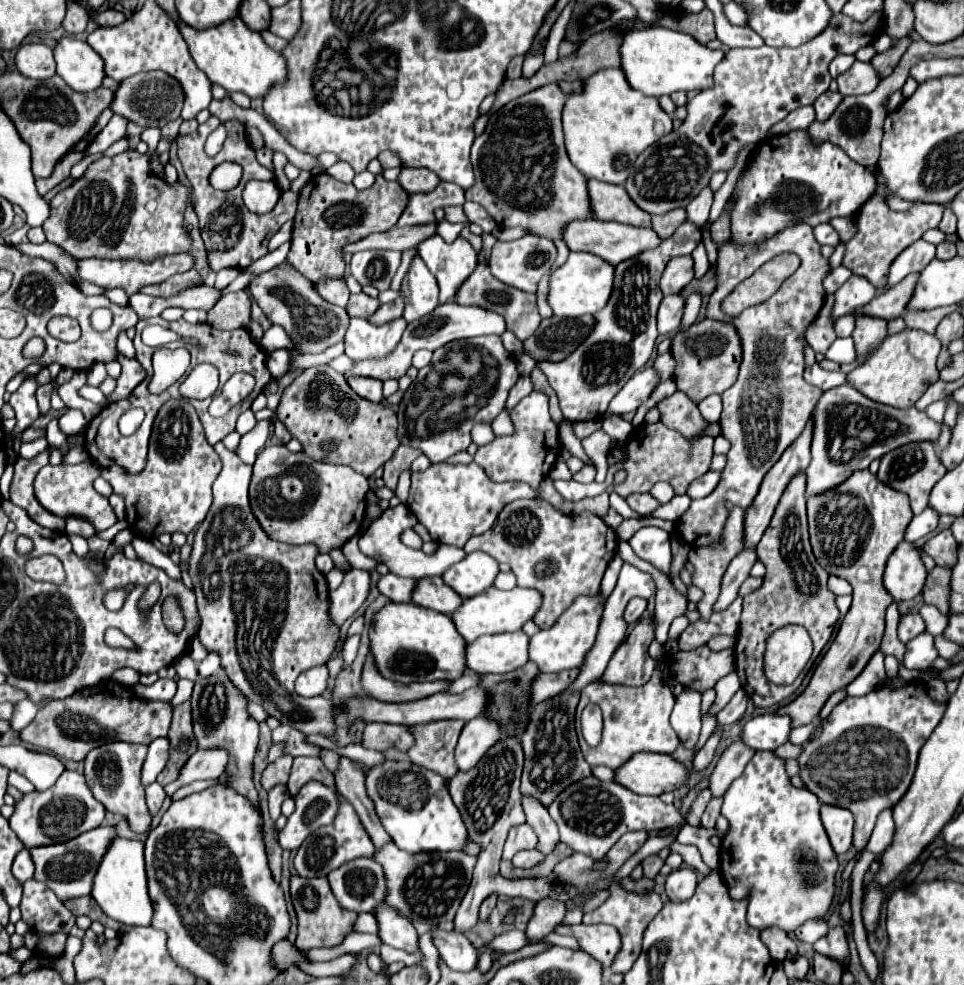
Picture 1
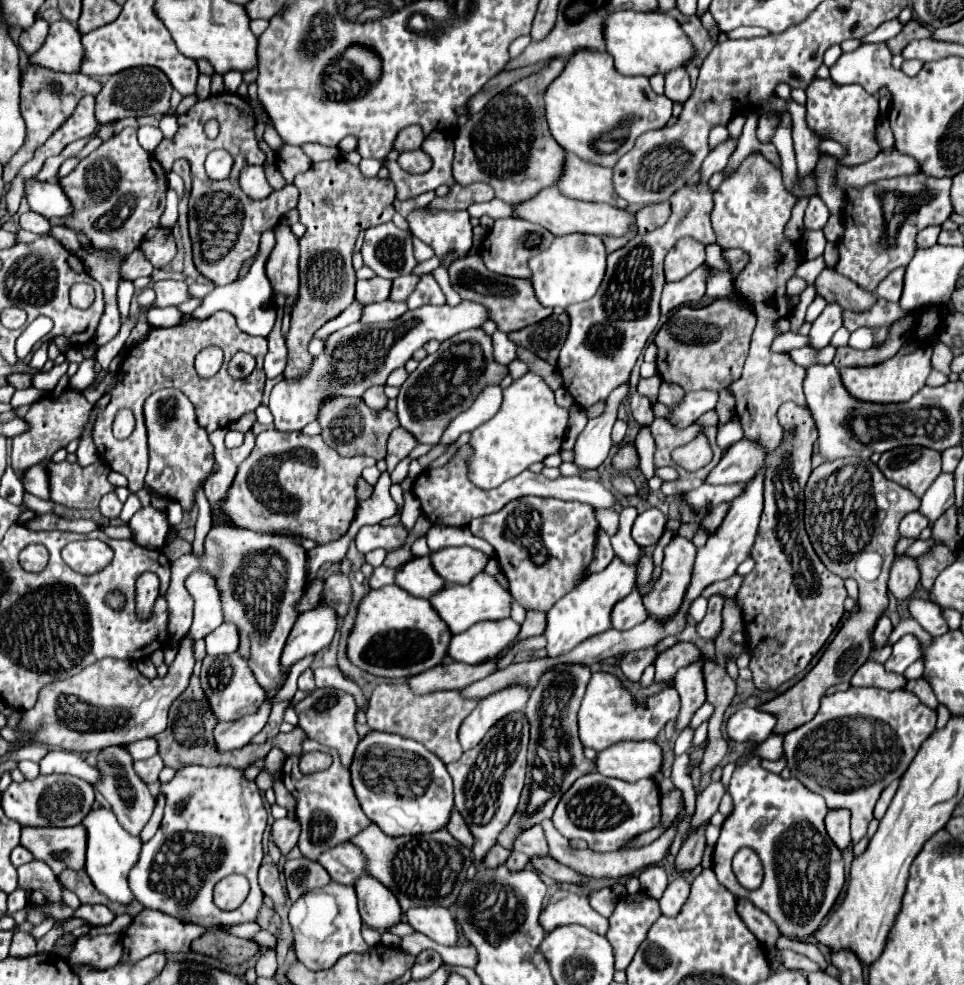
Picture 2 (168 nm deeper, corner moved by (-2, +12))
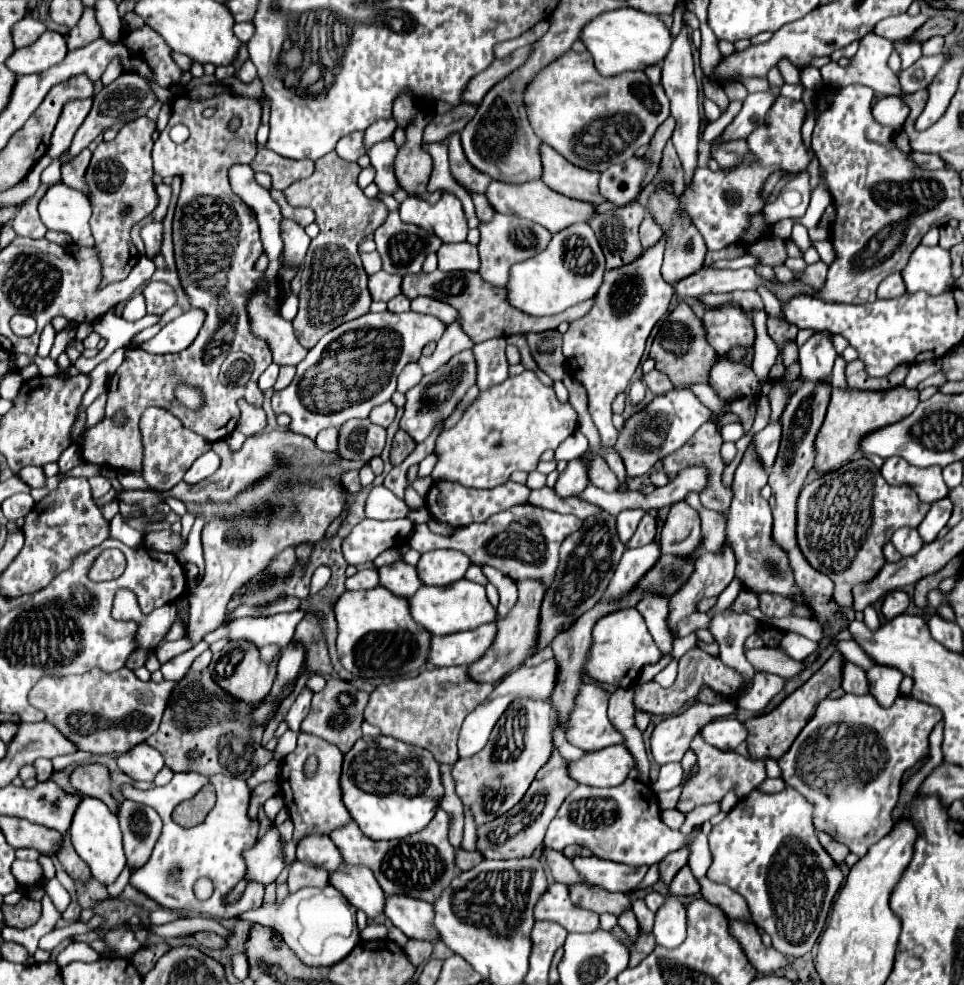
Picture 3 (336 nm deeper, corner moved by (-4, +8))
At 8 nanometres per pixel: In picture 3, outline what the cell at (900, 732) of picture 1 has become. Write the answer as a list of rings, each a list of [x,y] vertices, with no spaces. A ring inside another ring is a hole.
[[[844,694],[836,700],[822,700],[812,716],[812,720],[798,734],[790,750],[778,760],[782,768],[782,778],[788,786],[798,790],[814,808],[814,826],[832,834],[836,840],[844,842],[850,852],[864,856],[872,844],[876,844],[894,826],[892,808],[898,802],[900,780],[906,768],[914,766],[922,756],[928,754],[928,736],[942,712],[920,700],[910,700],[910,696],[900,696],[892,706],[884,708],[868,696]]]

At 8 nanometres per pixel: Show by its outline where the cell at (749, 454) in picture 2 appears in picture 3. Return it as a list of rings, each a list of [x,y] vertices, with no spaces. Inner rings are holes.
[[[780,422],[776,424],[768,424],[764,430],[756,432],[750,446],[754,446],[756,450],[756,456],[762,464],[762,468],[770,470],[772,464],[774,464],[774,458],[776,458],[776,452],[778,452],[778,444],[780,444]]]

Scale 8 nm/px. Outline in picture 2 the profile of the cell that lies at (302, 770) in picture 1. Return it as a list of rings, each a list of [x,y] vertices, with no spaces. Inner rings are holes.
[[[306,738],[302,742],[302,750],[304,752],[322,750],[322,752],[328,752],[334,760],[328,770],[316,772],[314,776],[304,776],[298,770],[298,756],[288,756],[284,766],[282,766],[284,784],[290,790],[290,794],[296,798],[296,818],[302,826],[302,832],[300,832],[300,838],[298,838],[298,848],[306,858],[316,860],[316,856],[324,848],[330,848],[330,846],[336,846],[340,842],[350,840],[352,836],[356,836],[356,832],[364,830],[370,824],[370,820],[368,820],[368,816],[364,816],[364,812],[362,812],[362,808],[360,808],[360,804],[354,796],[354,788],[350,784],[348,768],[344,768],[340,764],[338,752],[334,748],[328,748],[324,744],[314,742],[310,738]]]

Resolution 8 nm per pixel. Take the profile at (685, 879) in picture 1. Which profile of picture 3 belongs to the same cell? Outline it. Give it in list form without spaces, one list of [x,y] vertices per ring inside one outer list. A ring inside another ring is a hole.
[[[666,896],[664,908],[656,912],[654,920],[656,944],[666,948],[676,948],[686,938],[686,908],[680,898]]]

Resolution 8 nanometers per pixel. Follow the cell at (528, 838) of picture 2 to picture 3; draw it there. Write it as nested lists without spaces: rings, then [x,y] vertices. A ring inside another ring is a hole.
[[[544,846],[544,848],[542,848],[542,858],[546,860],[546,864],[548,864],[550,872],[554,874],[554,880],[556,880],[556,882],[562,882],[562,884],[584,882],[584,880],[576,874],[576,870],[574,870],[570,858],[566,858],[562,852],[554,852],[552,848],[546,848],[546,846]]]

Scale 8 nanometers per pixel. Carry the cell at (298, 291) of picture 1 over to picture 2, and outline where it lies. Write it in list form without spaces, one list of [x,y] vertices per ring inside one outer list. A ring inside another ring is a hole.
[[[278,224],[276,228],[276,248],[268,260],[268,278],[276,292],[296,298],[298,292],[298,238],[292,234],[290,226]]]

